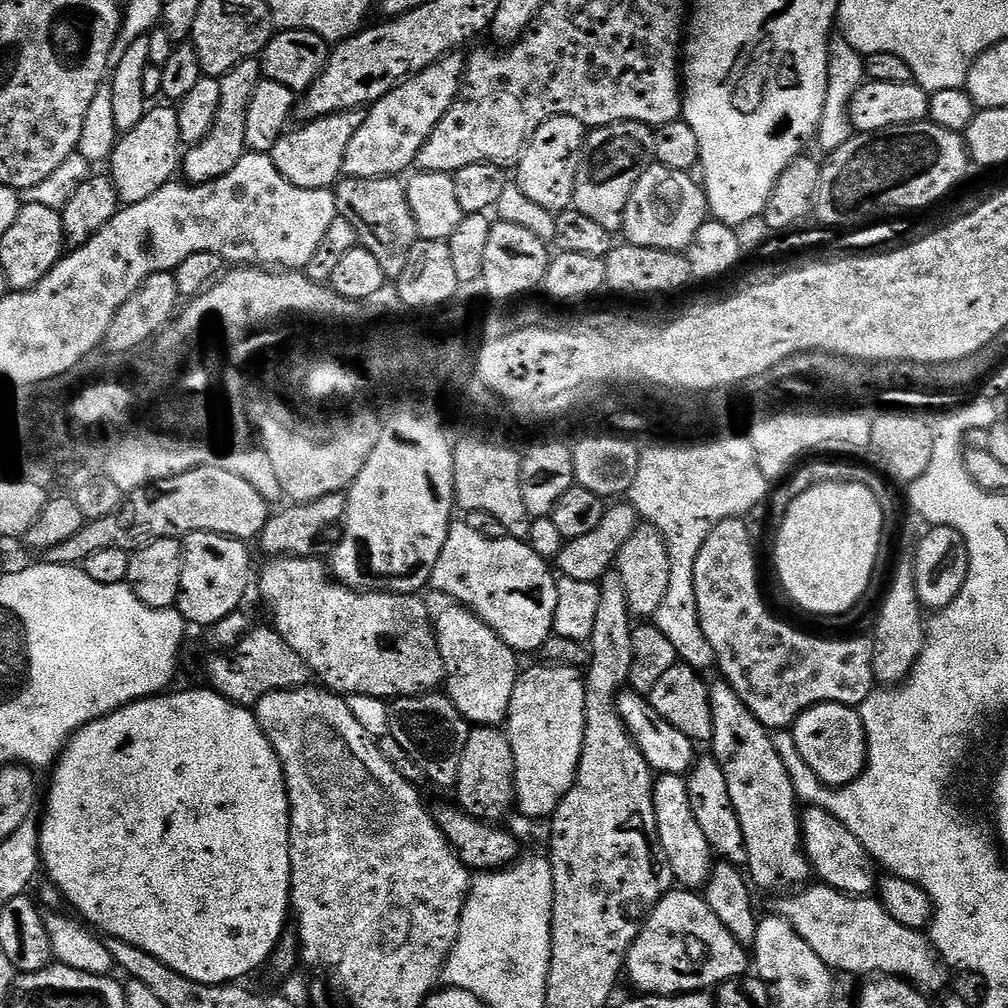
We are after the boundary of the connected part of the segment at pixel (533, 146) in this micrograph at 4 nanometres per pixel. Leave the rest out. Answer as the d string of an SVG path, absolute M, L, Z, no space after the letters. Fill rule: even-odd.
M555 116L542 122L542 126L538 126L538 130L529 136L519 160L514 164L514 182L522 194L554 214L572 207L574 182L578 178L580 157L584 155L585 139L585 126L578 122L578 118Z

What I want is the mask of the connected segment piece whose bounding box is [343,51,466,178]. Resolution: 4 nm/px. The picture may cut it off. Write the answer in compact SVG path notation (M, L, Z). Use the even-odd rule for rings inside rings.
M459 51L450 52L438 62L426 66L415 76L397 84L364 112L364 121L362 126L358 126L358 134L354 134L354 138L350 138L350 146L346 146L345 177L399 177L415 165L426 138L434 134L434 126L442 122L442 114L450 110L460 92L466 63L465 57L460 55Z

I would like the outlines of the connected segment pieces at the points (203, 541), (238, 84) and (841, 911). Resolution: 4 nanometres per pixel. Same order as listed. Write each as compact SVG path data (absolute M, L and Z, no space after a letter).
M192 532L183 537L184 561L182 562L182 582L180 583L180 597L176 600L176 608L189 625L201 624L204 630L222 622L230 614L241 611L244 595L248 592L248 583L253 583L252 556L248 553L249 545L242 540L235 540L233 536L223 536L213 532Z
M256 58L238 62L234 70L219 77L220 101L214 126L201 144L191 145L182 156L182 176L184 172L183 179L187 183L208 184L211 180L230 174L234 166L238 166L238 162L246 154L246 110L250 110L250 98L254 98L254 90L261 79L260 61Z
M823 882L801 887L795 894L784 894L780 898L775 911L794 926L806 946L810 946L828 968L863 978L898 976L925 994L943 990L949 973L932 947L931 939L923 931L902 926L879 899L848 896Z

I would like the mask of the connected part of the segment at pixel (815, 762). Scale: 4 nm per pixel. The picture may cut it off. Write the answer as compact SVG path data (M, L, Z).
M819 704L801 714L790 731L805 769L813 772L826 786L854 782L868 766L868 735L855 707Z

